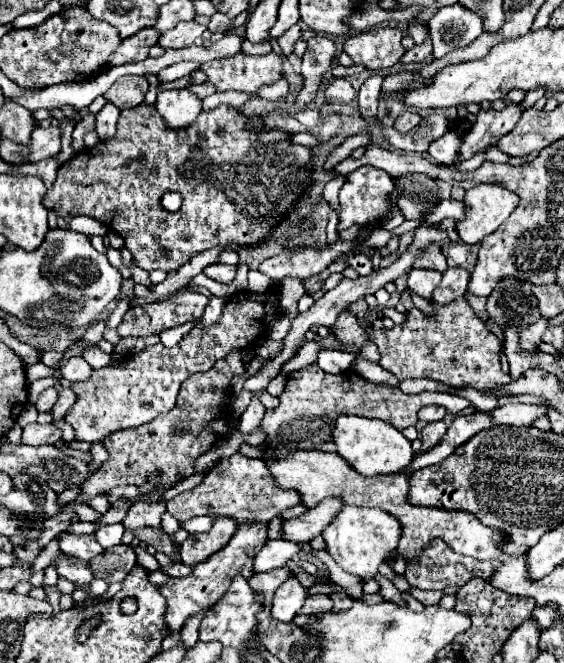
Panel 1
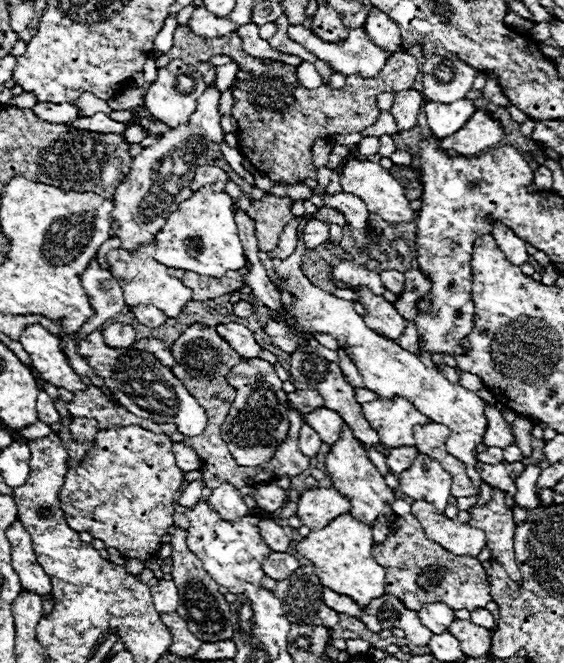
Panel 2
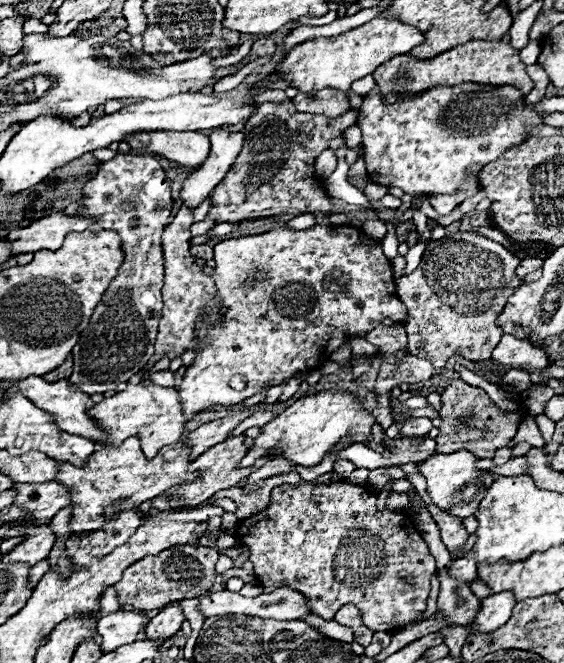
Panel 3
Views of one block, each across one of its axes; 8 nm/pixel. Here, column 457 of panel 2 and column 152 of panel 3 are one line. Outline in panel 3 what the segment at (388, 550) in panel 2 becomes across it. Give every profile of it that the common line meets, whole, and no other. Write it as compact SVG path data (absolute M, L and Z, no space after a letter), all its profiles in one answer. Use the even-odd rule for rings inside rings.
M198 544L176 546L176 548L164 550L156 556L144 556L136 564L130 564L122 574L122 580L116 582L114 588L118 592L118 602L122 606L130 604L138 610L154 610L154 608L166 606L168 602L196 598L196 596L208 592L214 584L216 571L218 574L223 574L233 566L234 561L230 557L220 555L212 548L198 546ZM216 560L218 560L217 563ZM214 564L216 564L215 568Z

